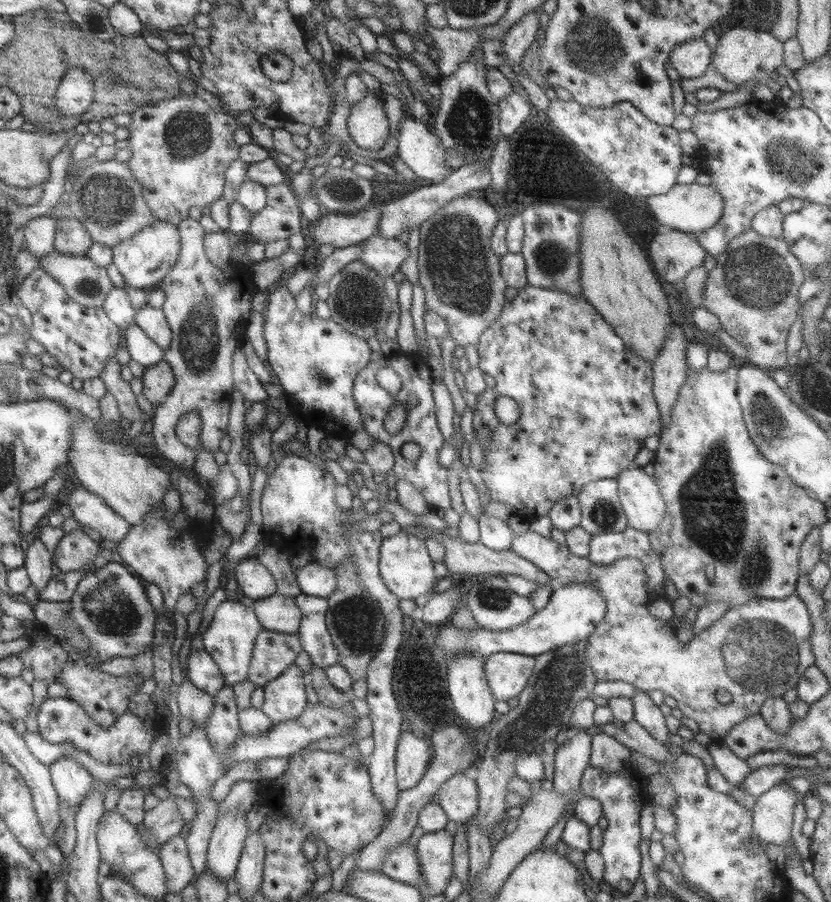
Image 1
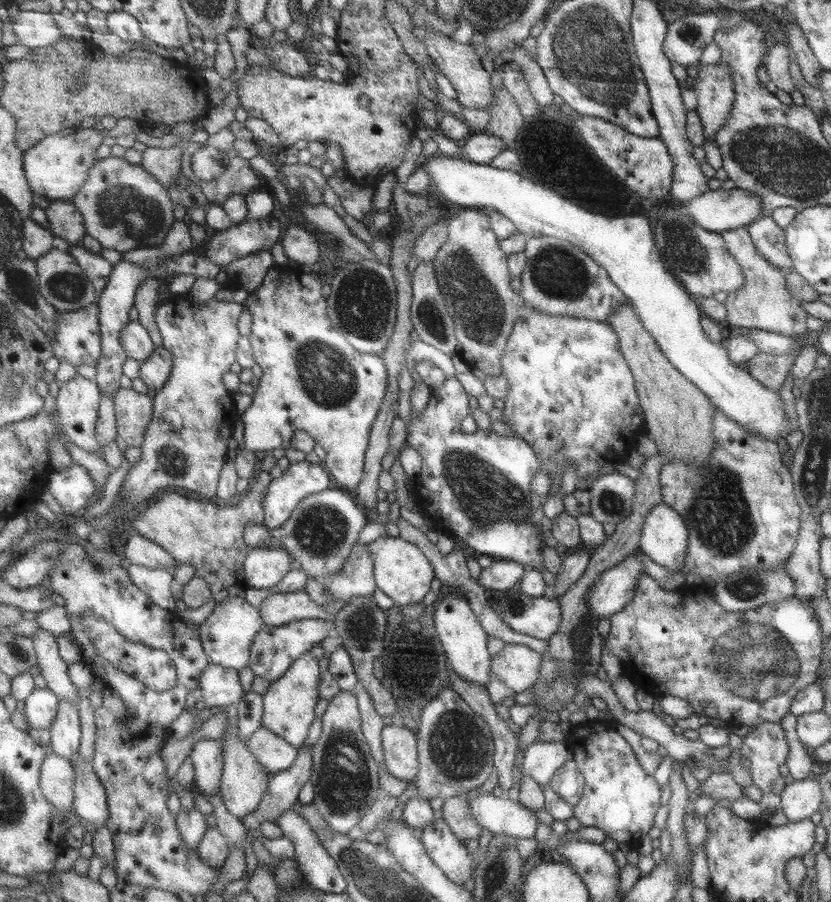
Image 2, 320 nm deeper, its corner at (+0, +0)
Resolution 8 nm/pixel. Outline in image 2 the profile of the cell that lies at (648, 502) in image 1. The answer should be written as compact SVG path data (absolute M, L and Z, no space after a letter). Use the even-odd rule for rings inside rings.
M661 502L653 505L642 521L640 551L655 564L681 573L688 543L688 530L683 519Z

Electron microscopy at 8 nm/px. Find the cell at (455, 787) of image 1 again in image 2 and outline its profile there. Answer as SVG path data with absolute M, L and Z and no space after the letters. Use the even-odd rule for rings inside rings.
M491 792L473 800L467 800L470 806L472 817L477 821L480 827L487 828L489 832L497 834L506 834L513 838L534 838L535 828L537 828L537 817L534 811L519 806L516 802L507 799L507 796L495 796Z

